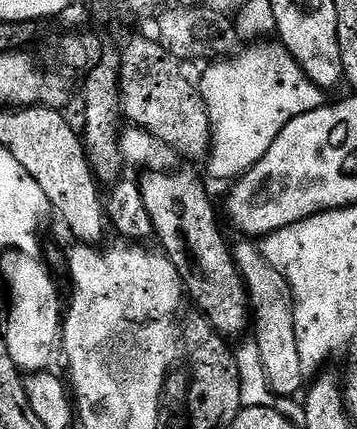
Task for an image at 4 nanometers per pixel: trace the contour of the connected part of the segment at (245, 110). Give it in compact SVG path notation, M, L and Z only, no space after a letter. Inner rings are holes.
M253 43L241 54L230 56L220 63L213 63L199 80L199 92L209 116L209 173L213 177L229 177L247 172L259 159L265 157L279 131L304 113L320 109L326 104L327 97L323 90L310 80L309 76L299 67L299 63L280 43Z

